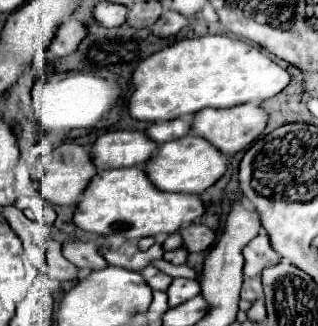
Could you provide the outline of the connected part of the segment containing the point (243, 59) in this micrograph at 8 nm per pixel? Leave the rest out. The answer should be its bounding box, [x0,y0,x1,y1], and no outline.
[130,35,290,127]

